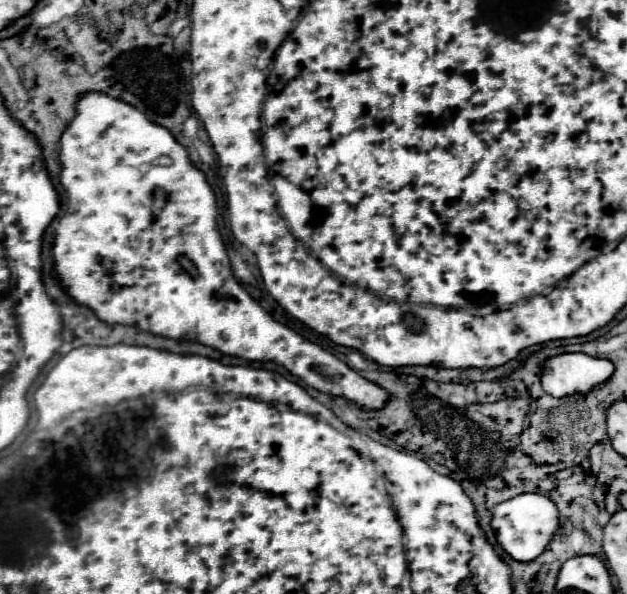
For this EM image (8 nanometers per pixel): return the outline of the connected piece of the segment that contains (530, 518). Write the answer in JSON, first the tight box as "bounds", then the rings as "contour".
{"bounds":[492,493,558,561],"contour":[[[522,493],[518,497],[512,497],[504,503],[498,503],[492,509],[492,529],[496,533],[498,545],[516,561],[532,561],[536,559],[552,535],[558,529],[558,511],[556,505],[538,493]]]}

